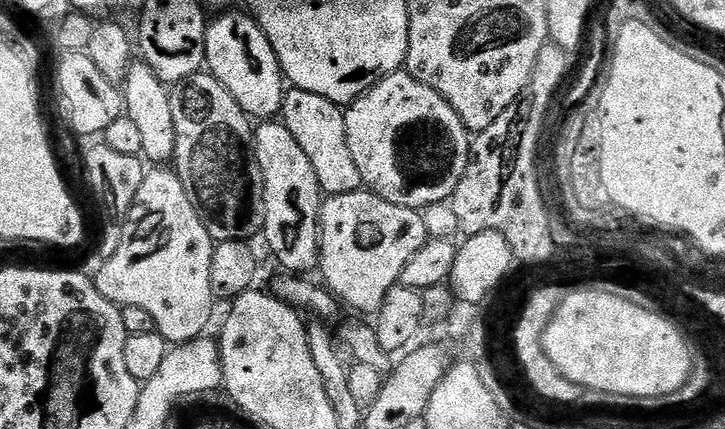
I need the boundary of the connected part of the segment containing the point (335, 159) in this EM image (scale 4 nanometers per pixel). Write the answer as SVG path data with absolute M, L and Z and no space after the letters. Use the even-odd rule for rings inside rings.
M294 87L285 91L284 104L280 108L286 130L294 134L294 142L298 142L306 158L310 158L310 166L314 166L314 174L318 174L321 193L328 196L361 191L364 183L362 174L358 174L358 166L354 166L354 157L346 142L344 114L345 109L330 102L330 98L322 98L322 94L310 94L310 90Z

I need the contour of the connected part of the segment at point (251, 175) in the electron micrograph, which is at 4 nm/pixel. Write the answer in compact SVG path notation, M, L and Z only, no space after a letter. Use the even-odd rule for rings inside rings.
M204 70L194 73L190 78L181 80L179 84L171 85L170 110L174 113L174 138L176 139L176 145L174 146L174 171L177 178L182 182L182 186L190 198L190 202L194 206L198 218L202 218L202 226L206 226L206 230L212 236L213 241L216 242L221 240L251 241L253 239L252 235L254 235L255 232L257 235L257 233L263 229L264 215L266 214L264 179L262 178L262 170L256 161L253 121L244 113L242 106L238 106L238 102L234 102L234 94L230 94L230 90L226 90L226 86L222 86L222 82L218 82L218 78L214 78Z

